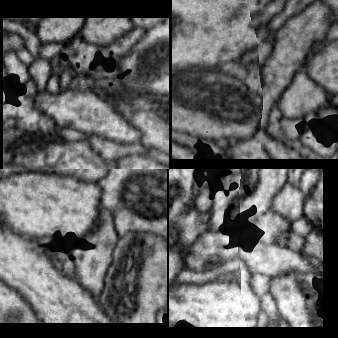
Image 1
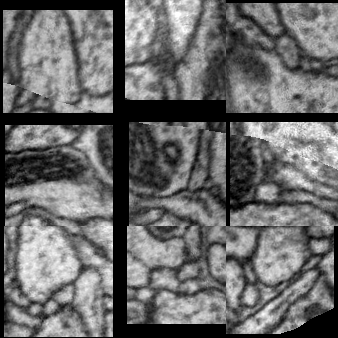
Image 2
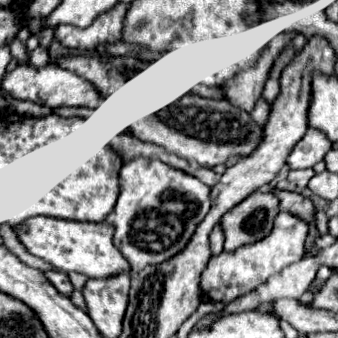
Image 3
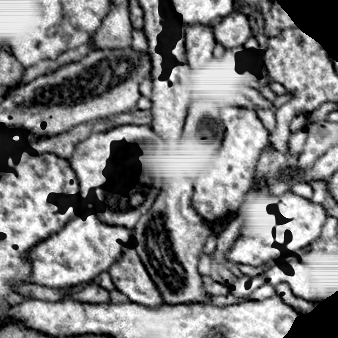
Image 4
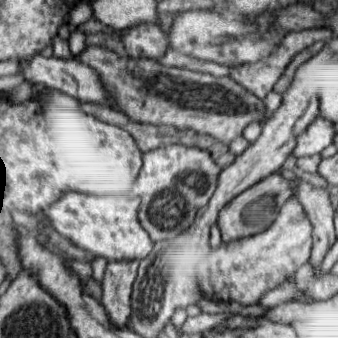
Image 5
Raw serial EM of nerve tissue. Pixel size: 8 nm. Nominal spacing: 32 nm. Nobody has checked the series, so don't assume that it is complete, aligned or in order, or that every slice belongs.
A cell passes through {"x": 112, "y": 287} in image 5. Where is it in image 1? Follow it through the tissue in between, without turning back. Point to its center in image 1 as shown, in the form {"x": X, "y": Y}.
{"x": 93, "y": 255}

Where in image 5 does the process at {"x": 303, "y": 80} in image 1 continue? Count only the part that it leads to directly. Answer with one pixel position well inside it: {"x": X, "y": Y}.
{"x": 314, "y": 141}

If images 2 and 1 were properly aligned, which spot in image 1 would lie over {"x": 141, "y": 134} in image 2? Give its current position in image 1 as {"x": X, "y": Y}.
{"x": 138, "y": 180}

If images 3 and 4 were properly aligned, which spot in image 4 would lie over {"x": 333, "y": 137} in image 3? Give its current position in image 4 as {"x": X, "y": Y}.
{"x": 210, "y": 16}

